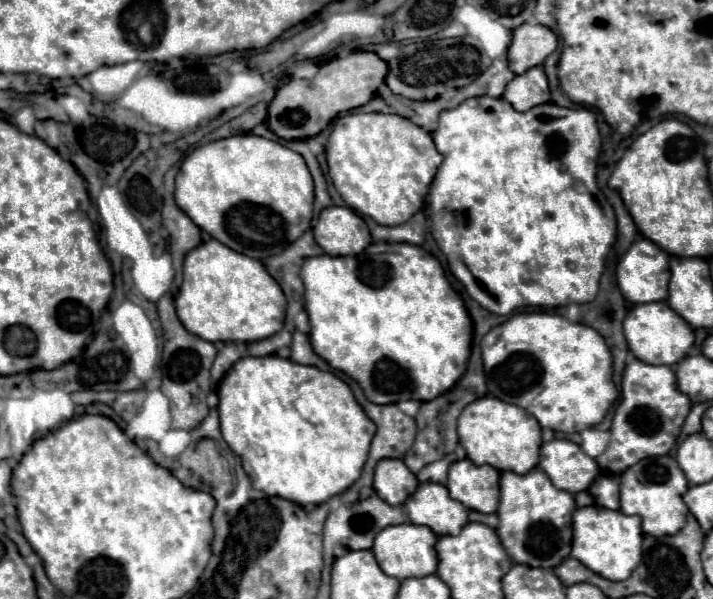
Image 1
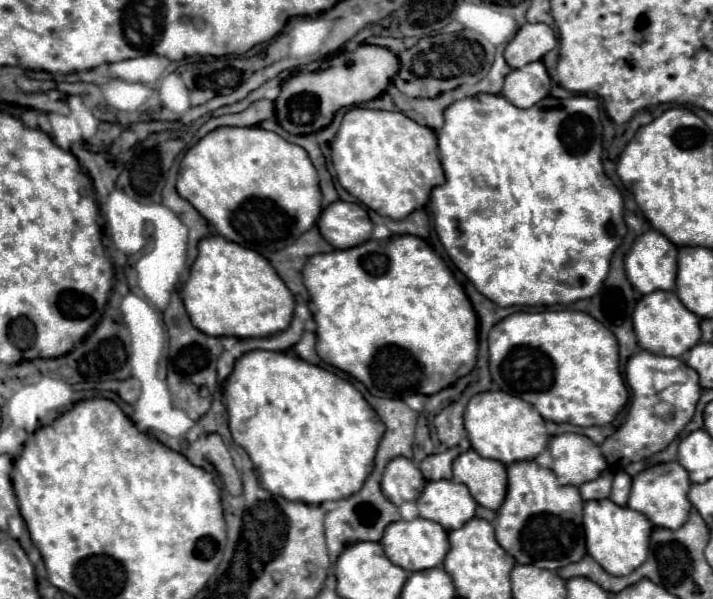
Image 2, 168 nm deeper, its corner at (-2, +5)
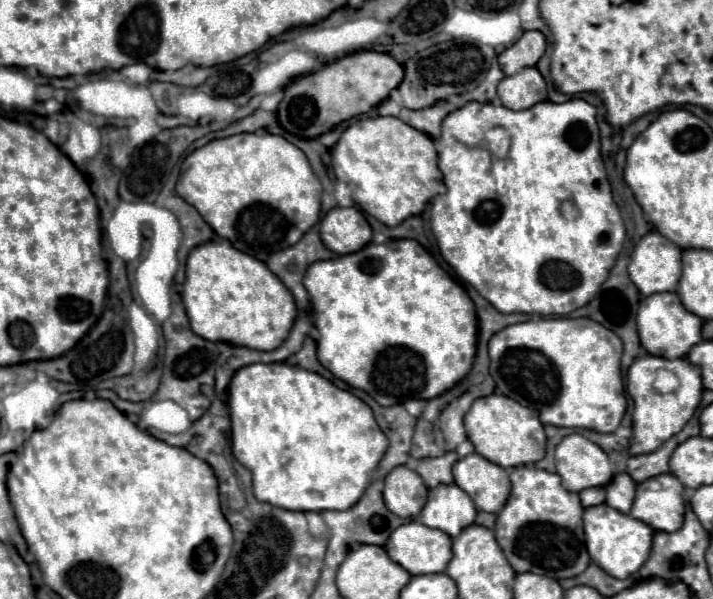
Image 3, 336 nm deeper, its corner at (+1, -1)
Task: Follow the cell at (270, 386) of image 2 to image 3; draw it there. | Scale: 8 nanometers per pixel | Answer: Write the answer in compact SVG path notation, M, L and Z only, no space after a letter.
M253 363L253 365L241 367L229 383L229 415L231 415L231 449L233 449L235 459L253 473L255 497L259 501L265 501L265 503L271 503L275 507L289 509L289 511L325 511L325 509L345 511L345 509L349 509L351 505L355 505L359 501L359 497L367 489L371 473L379 465L379 461L387 449L387 437L375 423L375 417L373 417L373 411L369 409L369 405L365 405L351 391L339 389L329 379L325 379L317 373L305 371L297 365L289 365L289 363Z

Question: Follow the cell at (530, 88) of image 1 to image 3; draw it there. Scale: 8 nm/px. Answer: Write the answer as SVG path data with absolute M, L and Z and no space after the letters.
M527 67L517 75L505 77L497 87L499 99L507 109L521 111L547 99L547 89L541 73L535 67Z

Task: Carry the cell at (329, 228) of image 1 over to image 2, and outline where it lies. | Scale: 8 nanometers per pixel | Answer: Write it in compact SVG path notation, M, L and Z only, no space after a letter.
M336 201L322 211L318 229L332 247L350 249L362 241L368 241L372 237L374 225L364 205Z

